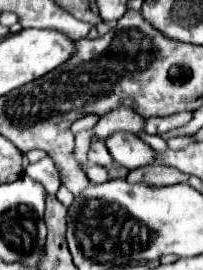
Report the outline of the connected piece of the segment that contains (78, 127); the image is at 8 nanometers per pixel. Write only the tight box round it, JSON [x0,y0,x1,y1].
[72,114,98,134]

